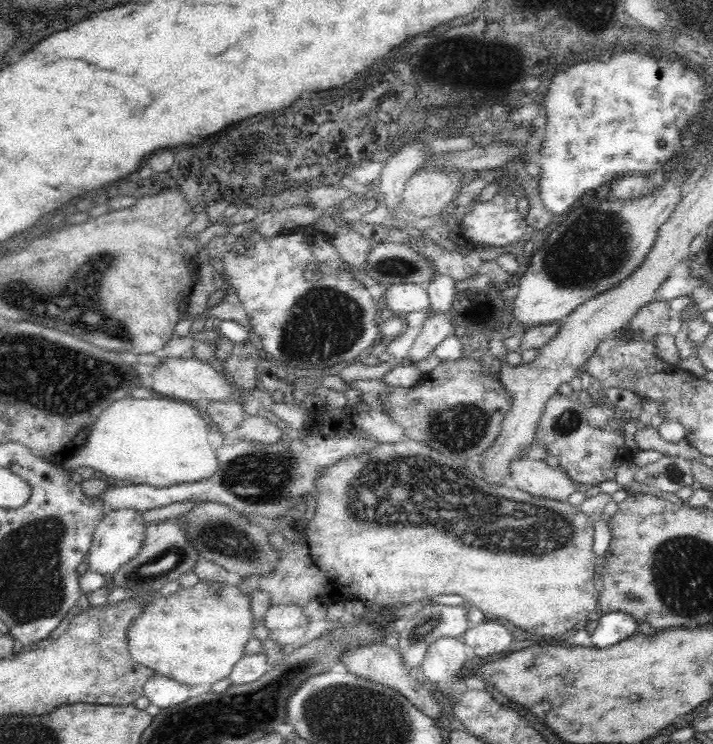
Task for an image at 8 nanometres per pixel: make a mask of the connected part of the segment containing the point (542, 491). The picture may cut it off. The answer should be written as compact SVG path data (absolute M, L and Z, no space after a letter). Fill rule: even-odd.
M528 456L510 462L510 476L518 489L550 500L564 502L575 491L574 480L564 470Z

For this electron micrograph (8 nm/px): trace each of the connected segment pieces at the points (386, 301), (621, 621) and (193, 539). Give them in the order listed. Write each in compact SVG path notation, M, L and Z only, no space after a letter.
M414 283L390 285L382 297L382 304L395 316L404 317L409 312L424 310L430 303L425 286Z
M610 612L602 614L598 626L590 634L592 644L596 648L614 646L638 631L637 618L626 612Z
M202 502L195 504L181 517L187 528L187 540L199 553L199 557L214 562L228 572L236 572L242 577L259 576L272 572L283 554L281 550L274 550L269 542L271 531L265 530L260 524L253 524L247 518L216 502Z

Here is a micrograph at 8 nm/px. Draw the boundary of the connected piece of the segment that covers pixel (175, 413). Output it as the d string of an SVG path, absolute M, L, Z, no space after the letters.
M150 398L116 400L106 408L98 420L91 424L84 446L62 462L68 471L104 472L116 480L126 480L132 485L148 484L156 488L180 483L193 483L212 476L218 468L216 451L208 443L208 425L200 417L193 404L172 398Z

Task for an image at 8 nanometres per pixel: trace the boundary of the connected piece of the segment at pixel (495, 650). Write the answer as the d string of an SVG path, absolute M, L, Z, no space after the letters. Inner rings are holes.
M488 620L470 626L461 637L476 656L486 659L504 652L514 643L512 635L504 625Z

